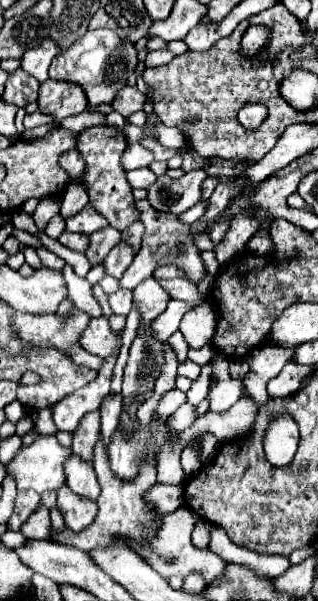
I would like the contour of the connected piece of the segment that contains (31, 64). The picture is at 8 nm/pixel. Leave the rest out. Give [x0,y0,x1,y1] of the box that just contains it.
[21,40,59,82]

